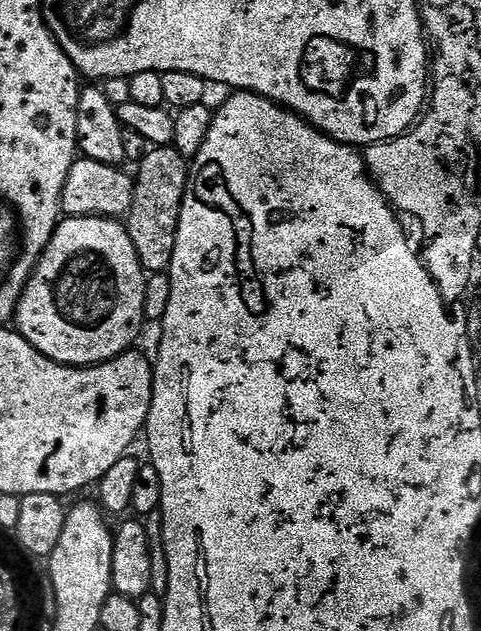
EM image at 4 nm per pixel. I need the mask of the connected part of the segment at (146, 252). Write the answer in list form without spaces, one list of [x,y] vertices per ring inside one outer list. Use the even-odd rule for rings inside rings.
[[[171,145],[148,148],[143,160],[134,170],[135,190],[131,210],[125,215],[129,239],[137,251],[137,259],[148,274],[167,273],[173,259],[173,247],[177,243],[177,223],[181,215],[181,203],[187,186],[189,161]]]

